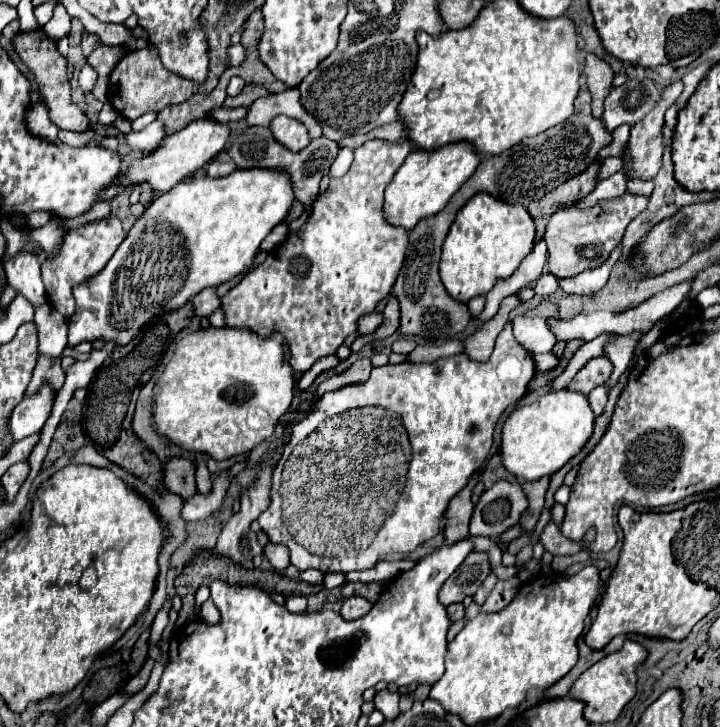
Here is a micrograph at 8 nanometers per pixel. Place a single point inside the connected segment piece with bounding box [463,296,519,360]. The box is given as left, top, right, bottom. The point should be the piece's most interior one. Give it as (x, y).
(478, 346)

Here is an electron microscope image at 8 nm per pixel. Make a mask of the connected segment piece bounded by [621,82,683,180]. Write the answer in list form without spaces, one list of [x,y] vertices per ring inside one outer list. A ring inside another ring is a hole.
[[[673,82],[661,90],[661,98],[655,108],[631,126],[629,142],[621,152],[621,160],[631,158],[631,166],[627,170],[627,178],[653,180],[661,168],[663,160],[663,116],[665,110],[679,98],[683,92],[683,82]]]

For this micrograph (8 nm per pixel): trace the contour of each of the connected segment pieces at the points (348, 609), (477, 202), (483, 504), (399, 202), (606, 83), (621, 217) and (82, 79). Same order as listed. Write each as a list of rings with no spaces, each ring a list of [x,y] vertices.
[[[351,596],[343,602],[341,606],[341,616],[345,620],[357,620],[361,616],[365,616],[371,610],[371,602],[365,600],[363,596]]]
[[[487,194],[473,196],[457,214],[441,252],[441,282],[457,302],[485,296],[497,280],[509,278],[523,258],[533,250],[535,224],[521,204],[505,204]]]
[[[495,482],[485,490],[473,508],[469,534],[497,538],[515,526],[527,508],[527,496],[519,484]]]
[[[457,142],[443,146],[433,152],[413,150],[401,168],[395,172],[391,184],[385,190],[385,204],[383,204],[383,216],[389,224],[401,226],[405,230],[411,230],[421,218],[431,216],[445,208],[449,198],[461,188],[461,184],[475,172],[479,164],[477,152],[467,142]]]
[[[587,54],[585,58],[585,66],[583,66],[583,78],[585,84],[593,96],[591,108],[593,108],[593,116],[601,118],[603,114],[603,102],[611,92],[611,82],[613,82],[613,70],[611,66],[597,58],[595,54]]]
[[[625,194],[623,198],[613,198],[607,204],[601,202],[587,212],[575,210],[573,206],[567,206],[555,212],[549,218],[549,226],[545,232],[545,240],[549,248],[547,252],[549,272],[555,278],[571,278],[571,276],[581,274],[583,270],[601,266],[609,258],[609,254],[621,244],[629,222],[647,208],[647,202],[649,200],[645,196]]]
[[[85,64],[83,70],[81,70],[81,76],[79,76],[79,84],[81,84],[81,88],[89,94],[89,92],[93,90],[95,82],[97,82],[97,72],[95,72],[89,64]]]

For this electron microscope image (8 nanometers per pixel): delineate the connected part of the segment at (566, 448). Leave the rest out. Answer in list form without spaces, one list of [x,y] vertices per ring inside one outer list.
[[[571,390],[547,392],[539,400],[527,406],[515,408],[501,430],[501,460],[509,474],[521,480],[539,480],[553,476],[563,468],[593,434],[595,414],[583,394]]]

